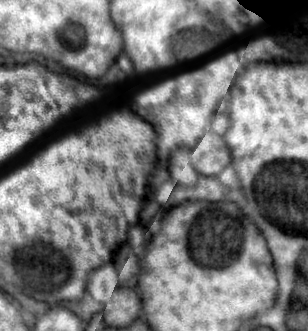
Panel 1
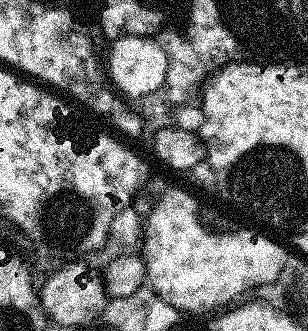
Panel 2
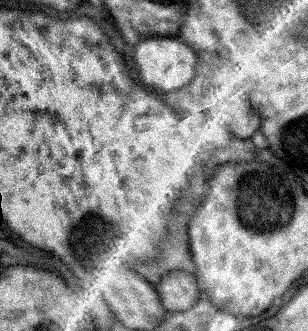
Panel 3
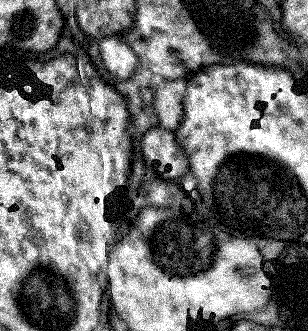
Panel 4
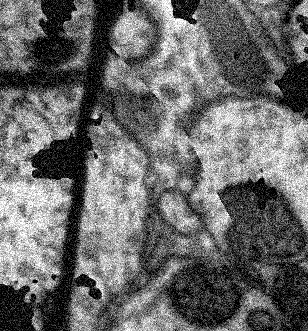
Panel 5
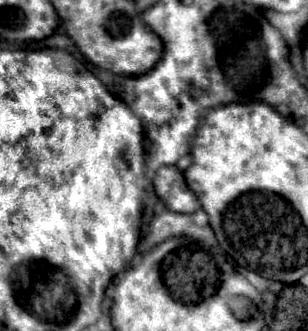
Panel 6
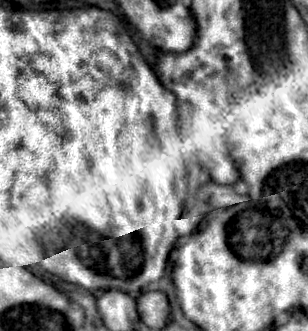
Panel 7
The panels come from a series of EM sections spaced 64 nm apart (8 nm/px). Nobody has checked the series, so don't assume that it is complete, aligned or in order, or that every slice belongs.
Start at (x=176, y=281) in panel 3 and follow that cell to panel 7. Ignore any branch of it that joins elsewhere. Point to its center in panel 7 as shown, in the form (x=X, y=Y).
(x=155, y=307)

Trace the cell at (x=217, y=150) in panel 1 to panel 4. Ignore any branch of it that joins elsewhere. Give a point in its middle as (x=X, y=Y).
(x=160, y=150)

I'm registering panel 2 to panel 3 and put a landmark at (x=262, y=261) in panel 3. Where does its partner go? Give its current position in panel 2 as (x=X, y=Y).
(x=211, y=264)

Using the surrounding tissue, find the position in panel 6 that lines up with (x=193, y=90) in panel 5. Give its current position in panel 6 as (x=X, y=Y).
(x=199, y=96)

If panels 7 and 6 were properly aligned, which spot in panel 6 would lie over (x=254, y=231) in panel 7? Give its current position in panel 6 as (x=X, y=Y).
(x=186, y=272)

